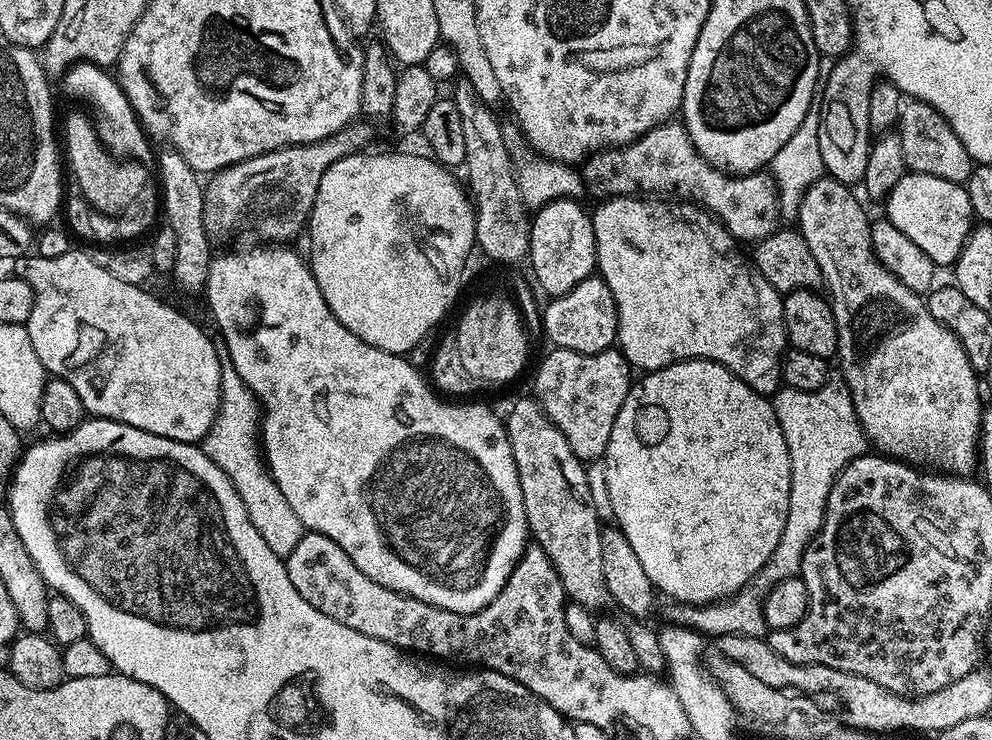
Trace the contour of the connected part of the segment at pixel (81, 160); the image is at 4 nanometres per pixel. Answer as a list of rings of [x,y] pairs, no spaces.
[[[72,116],[64,124],[62,148],[66,153],[66,164],[72,167],[72,176],[88,199],[89,209],[104,212],[107,216],[118,216],[128,211],[137,200],[145,195],[148,188],[149,169],[137,162],[117,162],[100,143],[93,121],[84,116]]]

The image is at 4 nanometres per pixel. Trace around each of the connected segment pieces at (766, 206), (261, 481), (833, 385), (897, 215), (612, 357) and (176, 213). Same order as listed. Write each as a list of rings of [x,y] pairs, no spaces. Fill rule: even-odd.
[[[680,122],[660,124],[632,144],[589,157],[582,168],[582,179],[589,193],[600,196],[596,198],[632,194],[637,191],[635,188],[677,188],[688,196],[697,196],[714,215],[720,216],[721,222],[736,240],[756,242],[772,233],[778,224],[775,183],[764,174],[721,174],[697,154],[688,131]]]
[[[231,362],[220,365],[220,404],[216,409],[215,419],[207,429],[202,440],[202,449],[213,463],[228,476],[233,491],[236,492],[245,514],[262,542],[276,556],[287,558],[298,546],[305,534],[304,523],[290,510],[290,502],[278,490],[272,473],[266,467],[261,445],[258,443],[258,425],[262,420],[262,408],[256,393],[247,381],[240,376],[240,371]]]
[[[830,382],[822,386],[822,390],[814,390],[816,395],[816,432],[804,432],[804,436],[796,436],[804,448],[796,452],[796,476],[800,476],[800,484],[796,488],[790,486],[790,506],[786,526],[782,530],[782,538],[778,538],[778,546],[774,554],[770,554],[767,562],[748,580],[747,587],[741,589],[740,595],[732,602],[734,603],[728,612],[722,612],[719,608],[705,608],[692,606],[687,609],[687,627],[695,629],[701,634],[738,634],[763,639],[769,632],[769,626],[764,614],[764,603],[769,597],[773,586],[786,578],[799,575],[802,566],[802,558],[806,546],[810,546],[812,539],[820,531],[824,515],[828,509],[830,490],[834,486],[836,477],[840,471],[855,460],[857,456],[865,451],[866,437],[859,420],[856,418],[856,411],[852,405],[852,395],[843,383]]]
[[[908,172],[894,186],[886,201],[886,218],[902,234],[906,234],[914,246],[926,250],[926,254],[937,266],[955,265],[968,237],[974,231],[974,217],[968,190],[964,184],[955,184],[946,178],[934,178],[930,174]]]
[[[616,346],[598,354],[578,354],[558,347],[548,351],[552,352],[546,353],[536,368],[531,395],[545,419],[563,434],[570,450],[574,450],[581,461],[599,461],[608,445],[614,418],[628,396],[629,363]]]
[[[158,156],[158,166],[160,166],[160,176],[162,179],[164,179],[164,208],[162,204],[162,212],[163,215],[164,212],[166,215],[168,215],[165,216],[166,222],[174,230],[174,238],[178,238],[178,254],[176,257],[174,257],[174,266],[172,267],[172,271],[170,273],[171,279],[172,278],[176,279],[177,286],[180,287],[181,290],[184,292],[203,293],[208,286],[208,269],[214,260],[214,256],[213,255],[211,256],[211,254],[208,253],[208,243],[210,243],[210,237],[206,227],[206,221],[204,219],[204,195],[203,195],[201,177],[198,175],[197,172],[194,171],[194,169],[192,169],[190,165],[188,165],[188,163],[184,158],[178,156]]]

